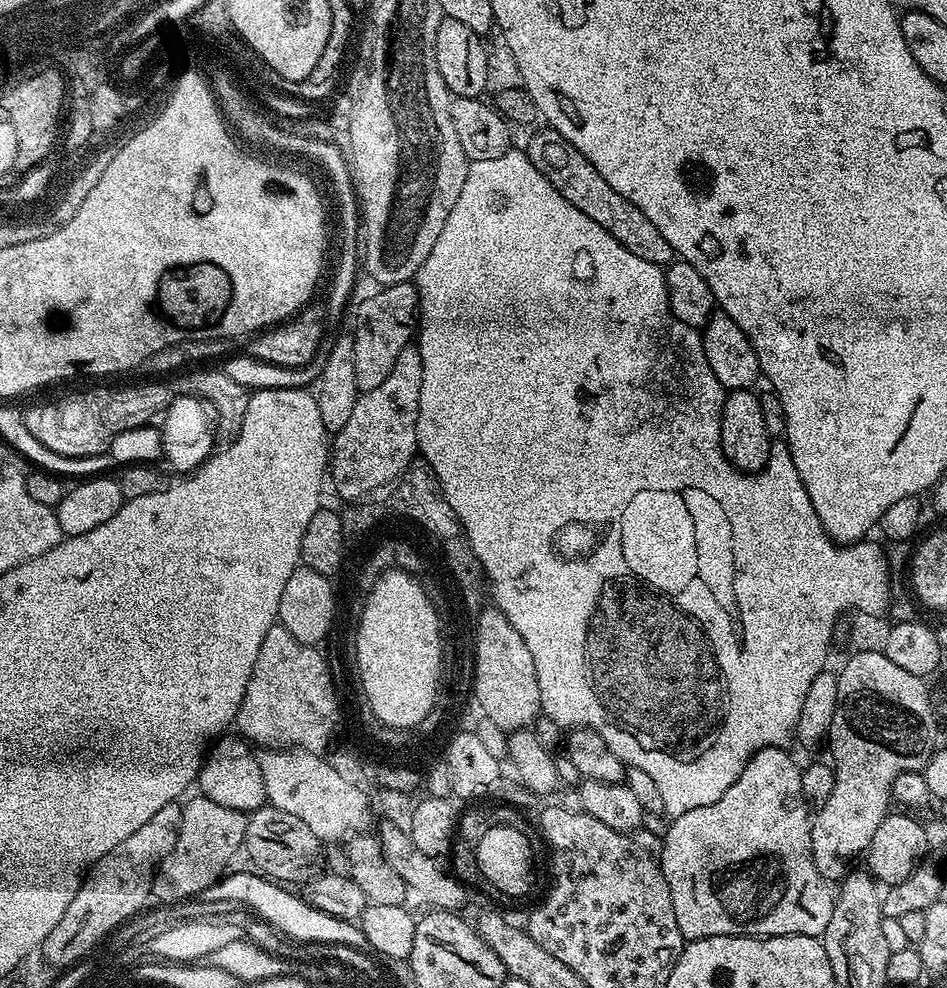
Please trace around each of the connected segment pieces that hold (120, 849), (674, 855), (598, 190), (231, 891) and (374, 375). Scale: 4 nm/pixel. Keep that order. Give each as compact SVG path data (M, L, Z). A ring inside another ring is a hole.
M177 803L167 804L158 810L158 814L154 814L154 818L150 818L150 822L146 822L146 826L134 830L126 842L118 842L110 854L92 865L80 883L78 894L74 894L70 906L66 906L66 914L62 914L58 926L54 926L54 930L50 930L44 939L42 951L53 968L61 970L68 960L80 956L93 940L99 940L112 927L114 918L128 915L128 912L140 906L148 888L151 865L172 845L178 820L180 812L177 812Z
M783 747L764 748L756 752L748 761L742 774L718 798L718 802L710 802L710 806L698 806L698 810L686 810L686 814L675 817L671 821L668 833L664 836L664 845L658 848L660 869L666 878L666 886L670 886L670 898L674 902L674 918L678 918L678 930L682 930L685 941L701 940L707 936L814 936L823 937L827 924L830 922L830 914L834 914L836 898L834 888L829 881L818 874L818 866L812 861L812 825L810 823L810 808L804 802L802 794L802 782L800 781L799 763L795 764L784 753Z
M547 126L541 128L541 132L529 138L526 151L548 187L555 190L557 196L561 196L571 208L582 210L586 218L594 218L594 222L598 222L606 234L618 238L618 242L622 242L630 254L638 254L638 258L661 266L671 264L674 259L672 247L666 238L662 238L658 226L654 226L654 222L650 222L650 218L646 218L646 214L634 206L634 202L622 198L622 194L618 194L618 190L614 190L614 186L610 186L610 182L606 182L606 178L594 170L592 163L575 146L566 142L566 138L562 138L562 134Z
M255 871L236 872L225 875L223 878L211 884L202 894L206 902L234 902L238 906L244 904L253 908L264 920L269 920L276 928L281 928L288 936L296 940L309 940L312 946L317 944L341 944L346 947L364 950L368 948L368 939L355 923L339 920L314 906L310 906L303 898L303 895L296 896L287 887L257 874Z
M415 283L389 284L376 291L380 292L361 302L356 312L356 329L351 333L354 338L354 370L361 392L369 392L374 386L386 382L394 370L398 354L413 343L414 329L418 324Z

